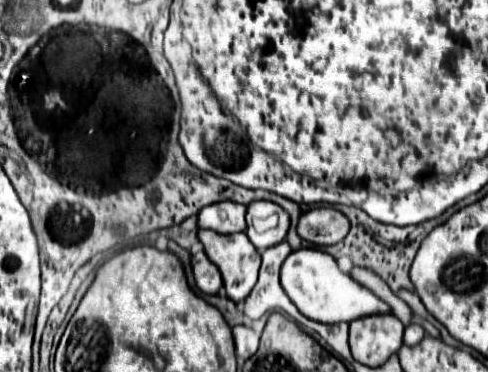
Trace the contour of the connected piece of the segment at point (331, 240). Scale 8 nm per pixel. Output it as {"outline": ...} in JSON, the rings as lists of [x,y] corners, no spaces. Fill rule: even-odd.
{"outline":[[[316,207],[300,215],[296,231],[308,243],[324,247],[342,241],[350,231],[350,223],[332,207]]]}

